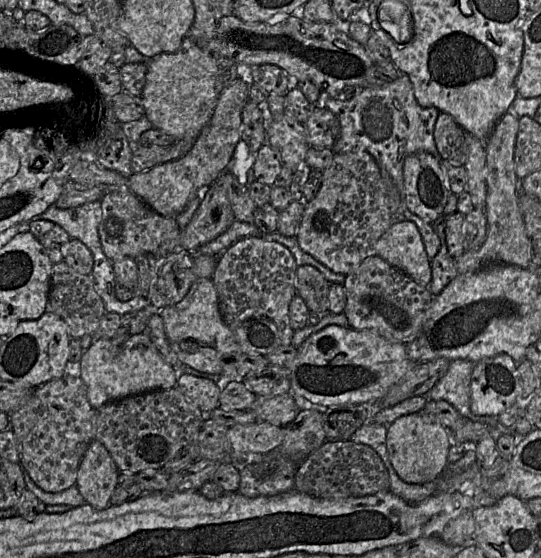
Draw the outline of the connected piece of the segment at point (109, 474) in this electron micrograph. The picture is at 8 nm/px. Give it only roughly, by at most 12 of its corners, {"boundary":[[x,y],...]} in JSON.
{"boundary":[[94,439],[76,480],[84,504],[111,506],[119,473]]}

